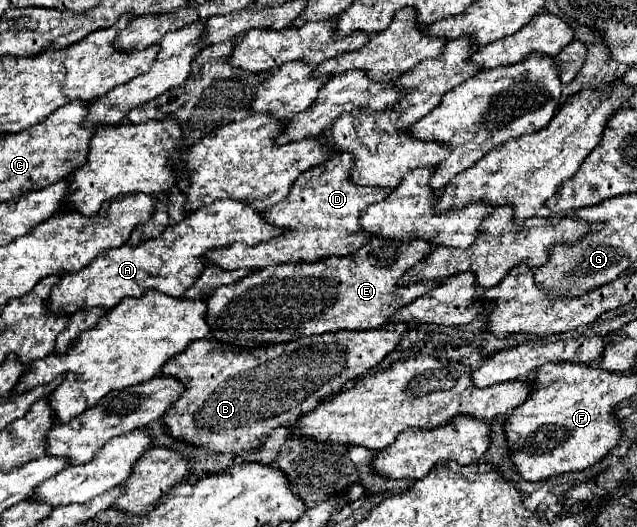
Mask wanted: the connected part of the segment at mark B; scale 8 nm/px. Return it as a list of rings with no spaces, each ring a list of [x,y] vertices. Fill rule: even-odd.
[[[385,324],[363,332],[345,330],[297,338],[289,344],[271,344],[251,348],[249,352],[217,348],[213,338],[195,340],[161,370],[163,376],[175,376],[187,388],[165,412],[165,426],[171,436],[179,434],[175,438],[213,452],[251,452],[269,438],[271,430],[295,426],[303,414],[327,402],[333,396],[333,386],[343,390],[347,382],[357,380],[379,364],[407,330],[409,324]]]

